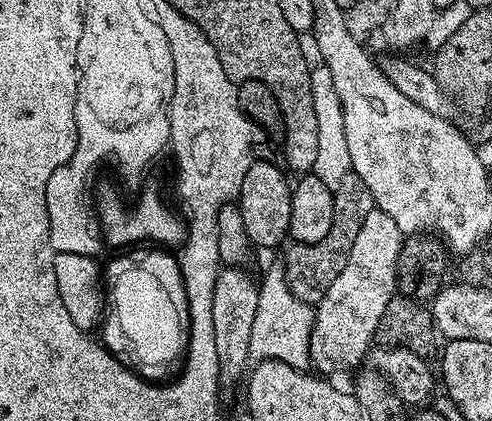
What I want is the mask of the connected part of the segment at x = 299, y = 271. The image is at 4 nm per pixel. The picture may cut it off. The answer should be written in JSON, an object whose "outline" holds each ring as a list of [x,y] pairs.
{"outline":[[[352,170],[344,174],[344,178],[340,178],[340,182],[333,189],[332,230],[328,230],[324,238],[316,242],[311,244],[294,242],[285,249],[287,252],[284,279],[289,284],[292,294],[296,294],[296,298],[311,306],[317,305],[318,301],[326,297],[328,286],[332,286],[332,282],[336,282],[336,274],[344,270],[344,262],[348,262],[348,254],[352,254],[356,234],[360,234],[360,226],[364,226],[364,218],[368,218],[370,211],[375,208],[372,190],[368,190],[364,178],[360,178]]]}

